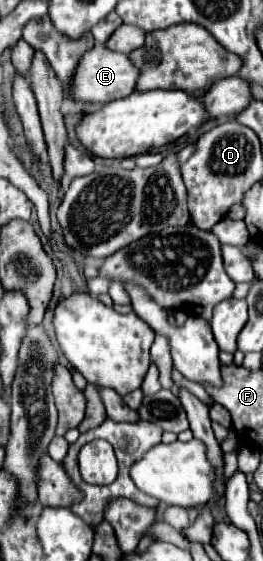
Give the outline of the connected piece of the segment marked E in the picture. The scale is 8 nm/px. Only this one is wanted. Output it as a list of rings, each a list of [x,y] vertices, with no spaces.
[[[95,44],[93,50],[89,50],[83,58],[81,64],[77,66],[75,78],[73,78],[73,92],[69,94],[71,100],[85,100],[85,102],[113,102],[117,98],[125,98],[137,90],[137,80],[141,76],[141,70],[129,60],[129,54],[113,52],[105,48],[103,44]]]

